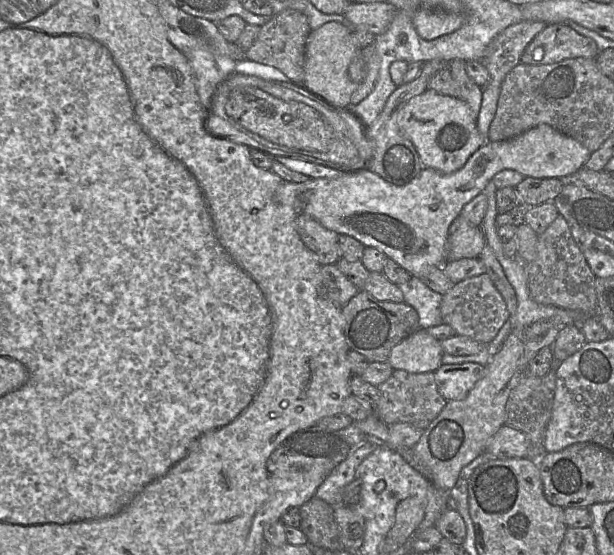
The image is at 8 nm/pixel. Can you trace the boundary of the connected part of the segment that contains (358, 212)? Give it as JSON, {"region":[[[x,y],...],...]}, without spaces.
{"region":[[[539,124],[511,139],[486,142],[460,169],[452,173],[446,174],[432,168],[423,168],[409,183],[402,186],[391,184],[368,169],[345,172],[335,178],[311,178],[303,183],[283,181],[276,190],[274,201],[292,207],[297,215],[305,214],[312,217],[339,235],[349,235],[365,247],[378,249],[411,276],[422,279],[430,268],[443,266],[446,262],[450,225],[460,215],[464,205],[482,192],[496,173],[511,169],[524,177],[565,178],[583,167],[590,154],[591,152],[576,139],[548,124]]]}

